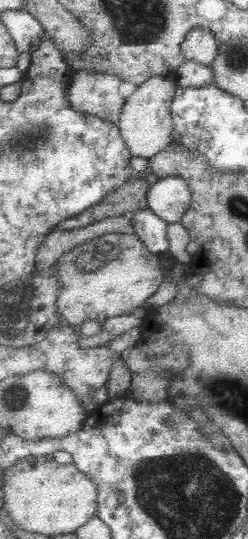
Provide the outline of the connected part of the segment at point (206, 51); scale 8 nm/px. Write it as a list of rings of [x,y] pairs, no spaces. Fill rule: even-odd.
[[[195,28],[181,45],[187,60],[196,61],[211,68],[220,55],[220,40],[209,28]]]

